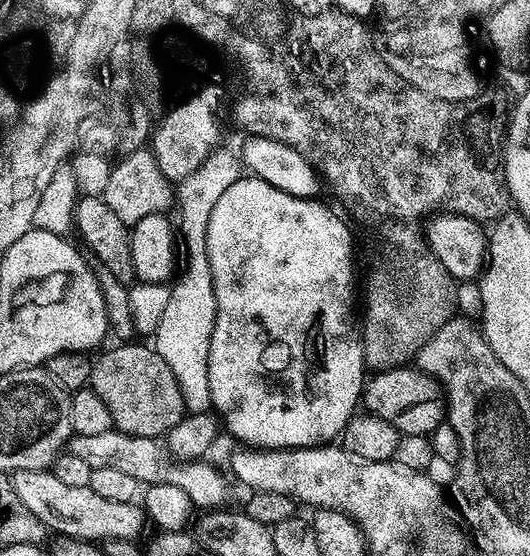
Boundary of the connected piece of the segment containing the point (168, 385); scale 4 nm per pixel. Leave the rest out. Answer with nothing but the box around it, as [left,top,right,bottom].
[90,345,186,438]

